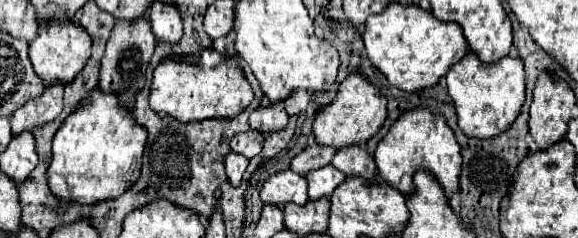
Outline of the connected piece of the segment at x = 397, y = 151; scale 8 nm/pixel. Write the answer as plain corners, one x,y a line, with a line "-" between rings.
414,109
404,113
394,125
390,127
388,135
378,143
374,153
378,175
386,185
392,185
402,195
414,193
412,177
416,171
428,171
432,177
442,185
446,199
450,199
458,191
458,177
462,169
460,145
454,139
452,129
444,123
440,115
432,115
428,109

